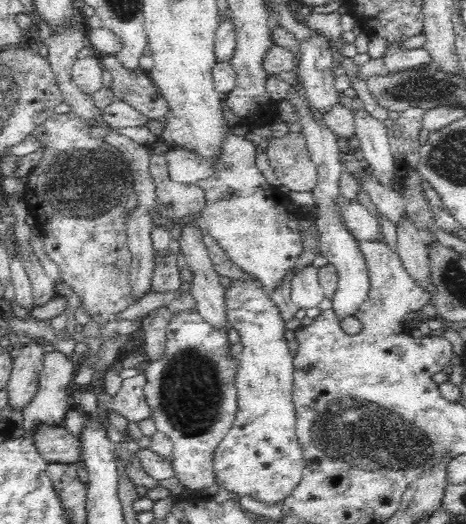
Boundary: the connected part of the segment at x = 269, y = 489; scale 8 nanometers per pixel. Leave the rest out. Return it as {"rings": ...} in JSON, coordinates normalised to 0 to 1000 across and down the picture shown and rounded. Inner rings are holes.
{"rings":[[[500,534],[481,553],[485,605],[521,655],[517,698],[506,714],[509,782],[491,815],[457,865],[461,920],[479,935],[509,943],[513,950],[534,947],[560,962],[607,962],[646,916],[657,878],[635,830],[635,779],[629,767],[631,706],[629,681],[609,641],[612,616],[573,553],[556,550],[549,534]]]}

